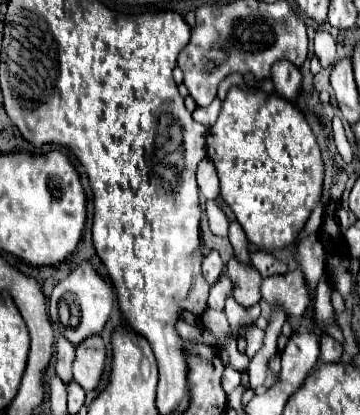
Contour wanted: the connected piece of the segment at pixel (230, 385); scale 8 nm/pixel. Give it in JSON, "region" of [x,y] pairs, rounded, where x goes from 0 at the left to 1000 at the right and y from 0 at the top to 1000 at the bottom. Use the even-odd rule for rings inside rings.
{"region":[[[628,884],[617,906],[617,933],[628,947],[647,942],[669,928],[669,901],[636,884]]]}

